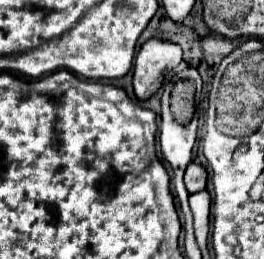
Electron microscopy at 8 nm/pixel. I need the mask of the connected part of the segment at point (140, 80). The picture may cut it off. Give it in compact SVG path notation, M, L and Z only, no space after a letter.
M157 38L147 40L135 56L133 68L133 88L139 100L151 98L159 84L163 82L165 74L177 68L181 62L181 48L171 42L163 42Z

